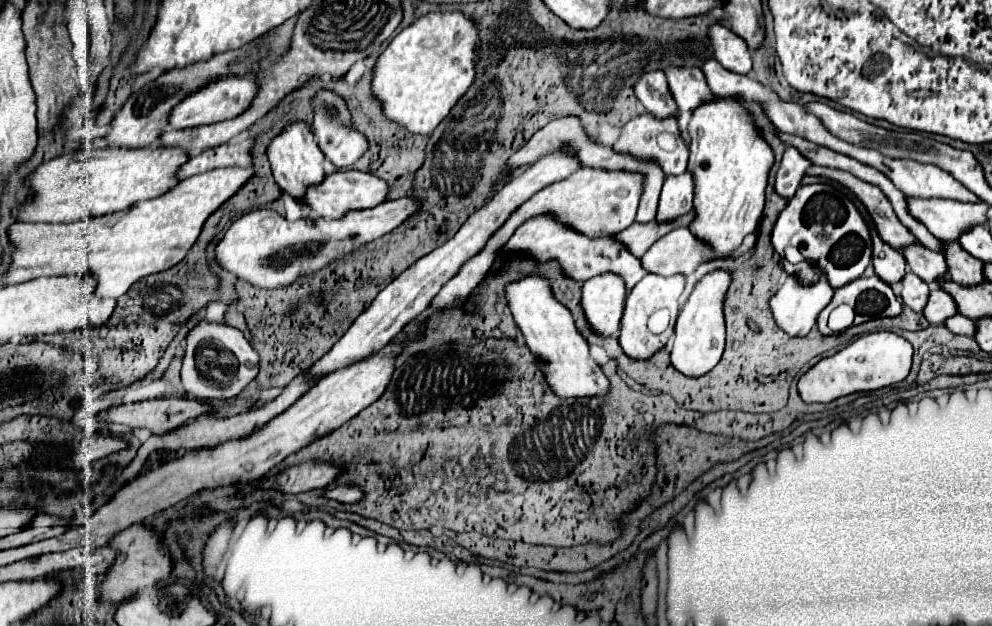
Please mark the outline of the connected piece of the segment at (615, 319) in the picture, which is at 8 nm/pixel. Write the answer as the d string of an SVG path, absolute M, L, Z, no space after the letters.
M602 274L588 280L582 286L580 304L584 308L584 316L588 318L588 326L598 336L618 336L620 320L624 312L626 288L624 280L616 274Z

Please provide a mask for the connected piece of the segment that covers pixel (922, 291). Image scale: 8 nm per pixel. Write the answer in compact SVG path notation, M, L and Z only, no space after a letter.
M906 272L904 280L902 280L902 302L906 306L910 306L914 312L922 312L926 300L928 300L928 284L924 284L924 280L920 280L916 274Z

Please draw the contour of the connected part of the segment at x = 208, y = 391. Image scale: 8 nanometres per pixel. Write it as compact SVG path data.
M206 324L186 336L186 356L182 362L182 384L192 398L232 400L258 376L258 354L238 328L228 324Z

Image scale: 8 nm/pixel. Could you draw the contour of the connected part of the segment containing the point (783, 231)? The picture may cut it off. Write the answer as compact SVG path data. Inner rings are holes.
M810 184L800 186L796 190L796 196L786 204L774 224L772 246L774 252L780 256L786 274L798 276L800 284L812 284L816 282L816 276L824 276L834 290L862 276L872 260L868 224L864 222L852 200L830 184ZM786 246L798 246L800 254L804 256L804 262L786 262Z

